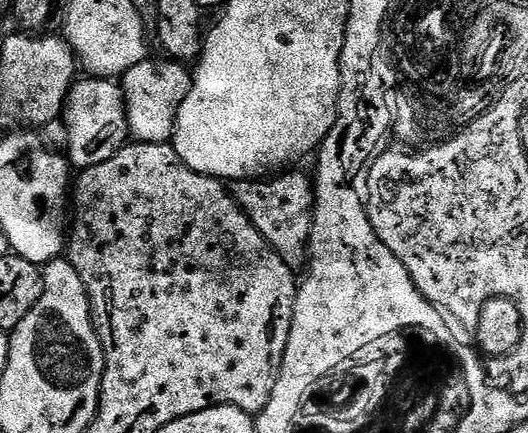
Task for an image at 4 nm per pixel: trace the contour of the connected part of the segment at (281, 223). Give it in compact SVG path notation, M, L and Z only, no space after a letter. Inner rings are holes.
M284 171L271 179L255 181L238 181L231 186L232 198L242 207L244 214L262 231L262 235L286 264L293 267L303 266L306 261L306 250L312 235L314 206L316 195L313 178L304 173Z

